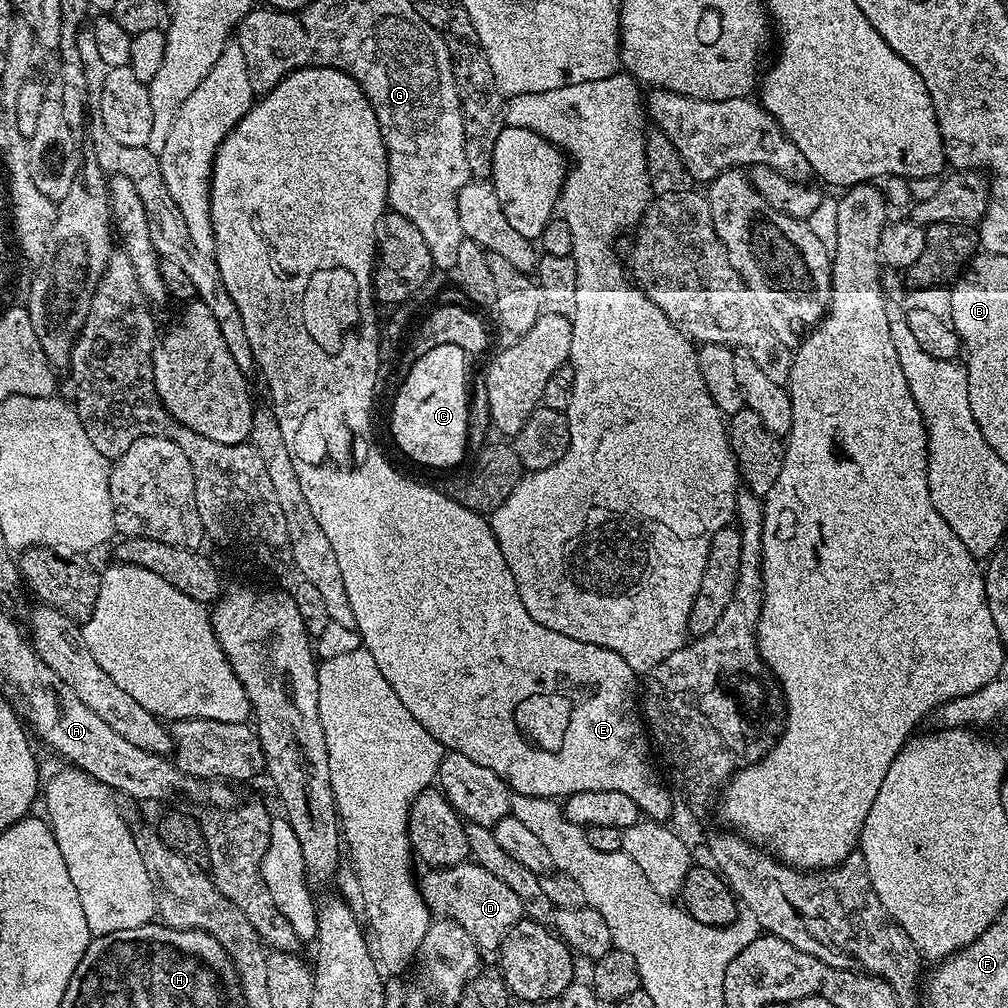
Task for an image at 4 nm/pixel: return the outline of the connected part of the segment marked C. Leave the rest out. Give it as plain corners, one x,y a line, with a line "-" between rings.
434,346
434,350
421,352
415,358
392,400
392,436
414,463
428,468
452,468
468,448
469,357
458,346

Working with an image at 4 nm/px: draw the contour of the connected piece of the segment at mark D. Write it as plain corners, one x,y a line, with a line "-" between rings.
465,862
449,868
433,868
425,873
424,877
419,877
418,883
429,912
447,918
466,930
481,953
495,953
504,936
525,915
522,902
510,886
478,863

